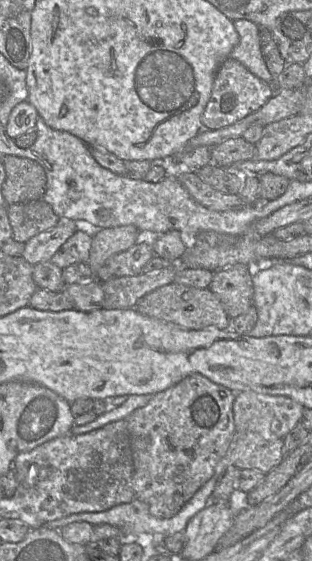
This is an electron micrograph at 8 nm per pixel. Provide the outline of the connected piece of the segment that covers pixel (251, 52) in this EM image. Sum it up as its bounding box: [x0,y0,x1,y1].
[230,19,271,84]

